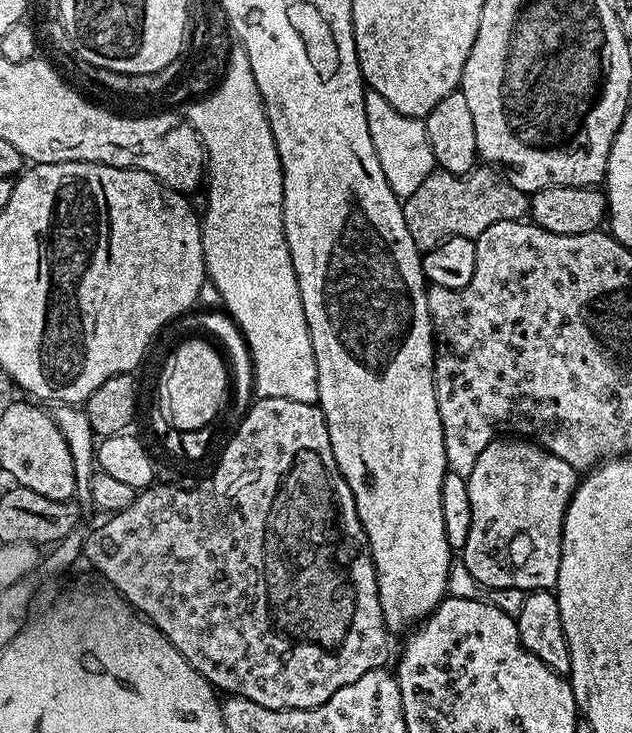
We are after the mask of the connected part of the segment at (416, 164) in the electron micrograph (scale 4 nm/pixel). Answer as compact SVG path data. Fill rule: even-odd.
M365 91L366 126L370 126L370 142L374 142L374 150L378 154L378 162L382 162L382 174L386 174L386 182L390 182L390 190L401 198L407 198L426 182L426 178L437 167L434 150L431 149L430 138L427 137L425 121L415 116L398 114L382 94Z

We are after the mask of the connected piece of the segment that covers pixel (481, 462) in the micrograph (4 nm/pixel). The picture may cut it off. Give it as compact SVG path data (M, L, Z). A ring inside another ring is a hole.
M497 438L478 454L474 470L466 477L470 494L470 538L462 549L466 570L485 589L555 589L564 533L564 512L578 483L578 472L527 438Z

